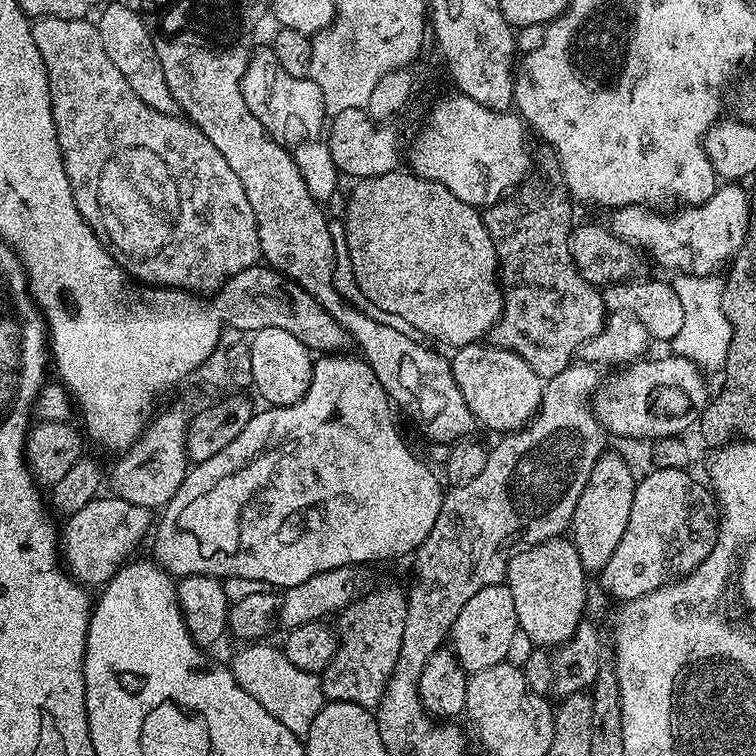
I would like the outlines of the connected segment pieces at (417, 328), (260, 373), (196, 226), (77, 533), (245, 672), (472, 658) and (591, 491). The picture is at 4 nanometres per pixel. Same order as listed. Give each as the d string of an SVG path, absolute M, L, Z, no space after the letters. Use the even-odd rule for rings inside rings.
M397 170L381 176L365 176L357 184L360 185L348 196L348 209L344 212L342 238L348 247L347 253L354 270L354 278L358 282L362 294L366 294L366 298L370 302L374 302L374 306L378 306L378 310L382 310L386 314L394 314L401 325L407 326L413 333L419 334L421 337L429 336L429 338L424 337L429 341L437 340L437 342L432 341L437 345L449 344L449 349L455 350L465 348L467 344L483 341L491 333L504 309L504 294L498 279L496 247L486 230L483 215L466 202L462 202L462 198L454 198L454 194L450 194L450 190L446 190L446 186L442 186L438 182L421 180L420 177L412 175L408 170Z
M263 328L251 333L248 349L250 367L254 370L252 388L265 400L265 405L285 408L308 393L314 356L307 346L298 342L296 334L289 334L287 330L277 328Z
M57 16L32 20L34 42L50 82L54 126L74 202L133 281L215 294L226 281L261 259L250 198L246 198L238 174L195 124L146 106L130 90L130 82L122 78L122 70L110 62L110 54L102 46L99 27L90 21ZM112 156L124 156L124 170L108 170Z
M115 494L107 495L101 495L95 500L86 502L86 506L82 506L82 510L78 510L73 516L69 516L63 521L64 528L62 524L63 563L72 579L85 586L107 584L108 579L125 563L125 560L132 554L130 552L141 542L147 532L149 535L154 522L151 509L142 507L140 504L130 504Z
M248 642L240 646L230 661L234 678L238 686L242 686L242 690L246 690L246 694L250 694L250 698L254 698L254 702L258 702L266 714L270 714L270 718L282 722L290 734L307 737L310 722L318 718L326 703L320 676L314 672L298 670L298 666L290 663L290 658L286 658L283 650L268 643Z
M507 583L486 586L462 606L462 614L454 622L450 633L450 647L465 672L490 670L490 666L503 664L508 659L510 642L518 630L514 614L514 598Z
M606 450L598 462L594 462L589 481L578 497L578 506L572 508L574 518L570 529L572 545L578 550L585 573L599 574L606 562L610 562L610 554L618 550L618 542L622 542L630 522L637 483L637 477L632 477L631 466L612 450Z

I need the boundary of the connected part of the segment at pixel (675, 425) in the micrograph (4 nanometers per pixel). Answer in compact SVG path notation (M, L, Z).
M667 355L661 360L641 358L635 364L621 367L615 374L609 375L612 377L609 380L607 377L596 389L592 401L592 412L609 437L621 436L624 440L655 442L664 440L668 436L683 437L687 428L695 429L697 427L700 415L704 413L704 407L707 406L710 399L708 384L704 381L706 379L705 373L685 356Z

